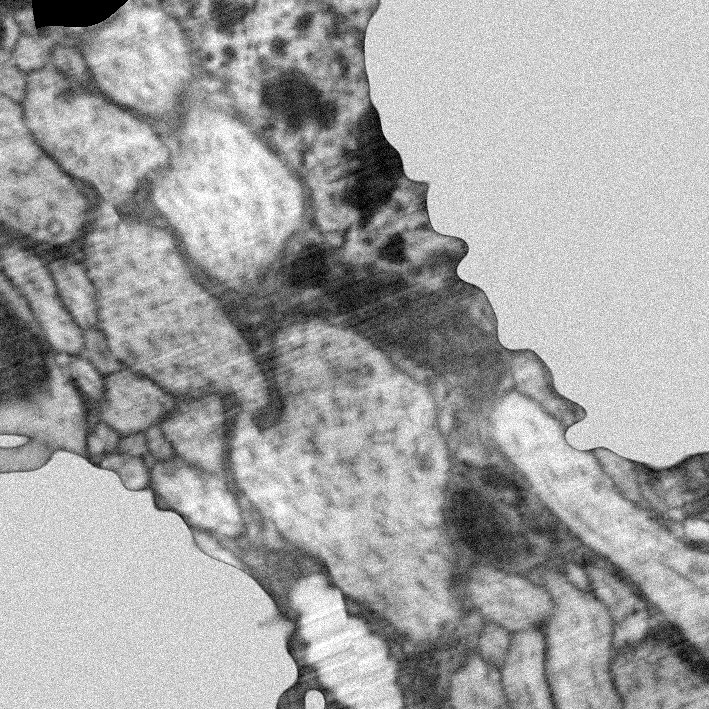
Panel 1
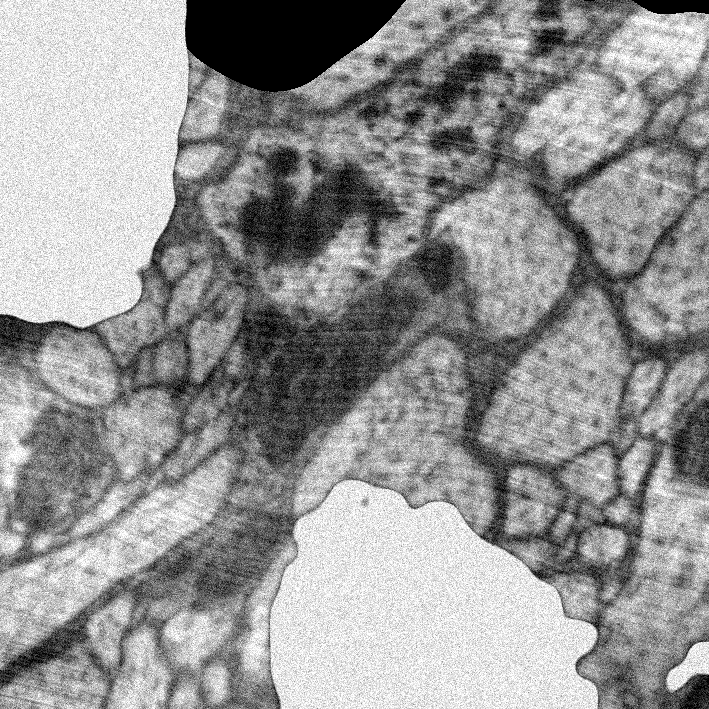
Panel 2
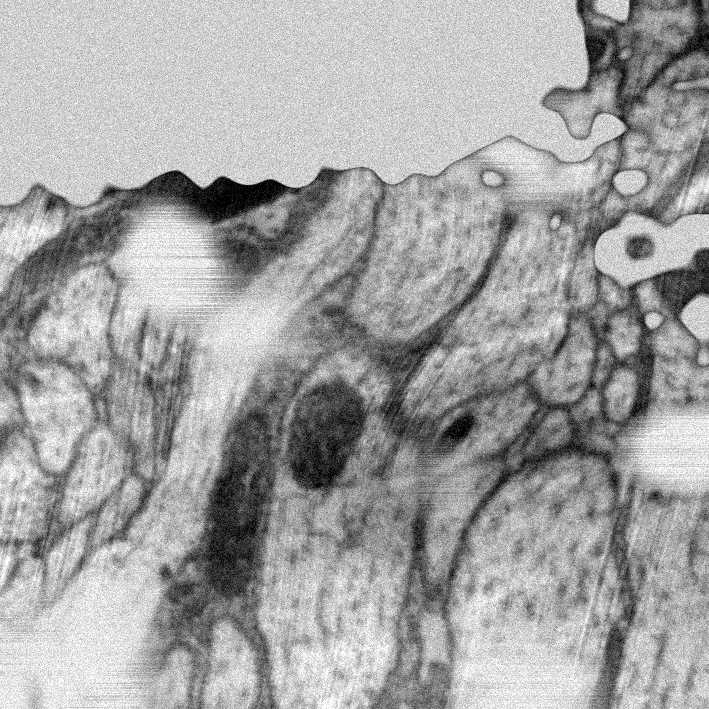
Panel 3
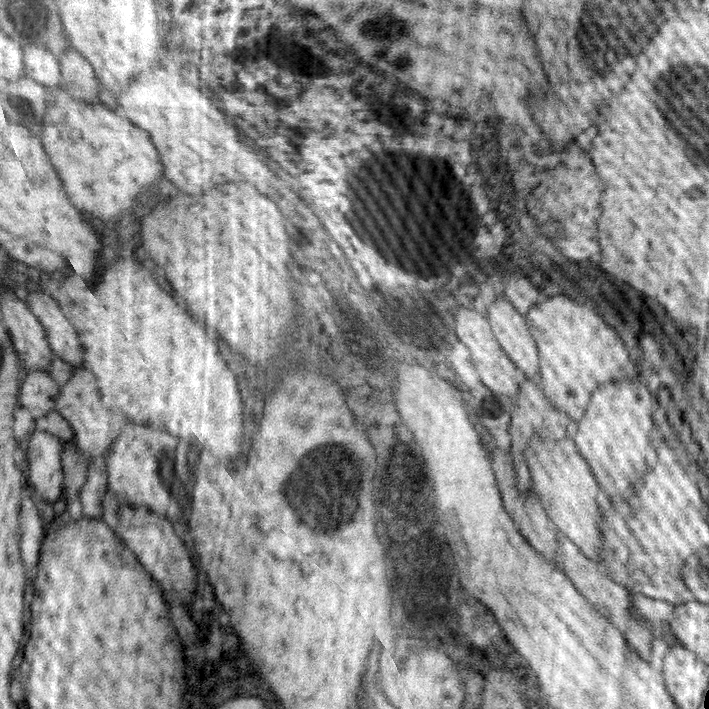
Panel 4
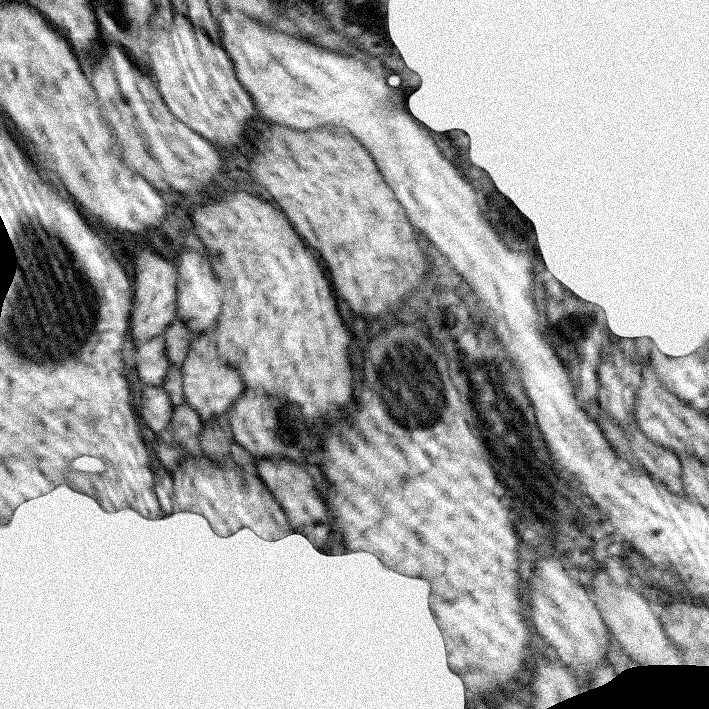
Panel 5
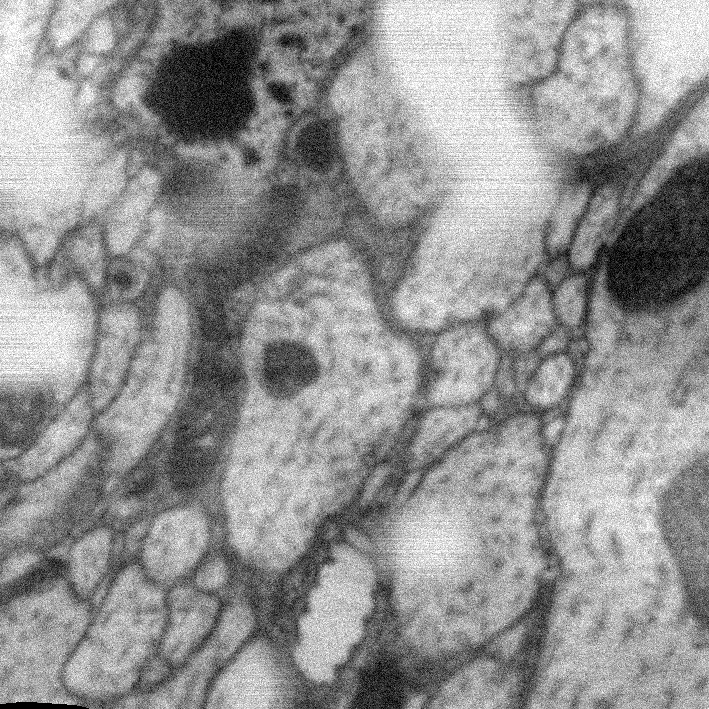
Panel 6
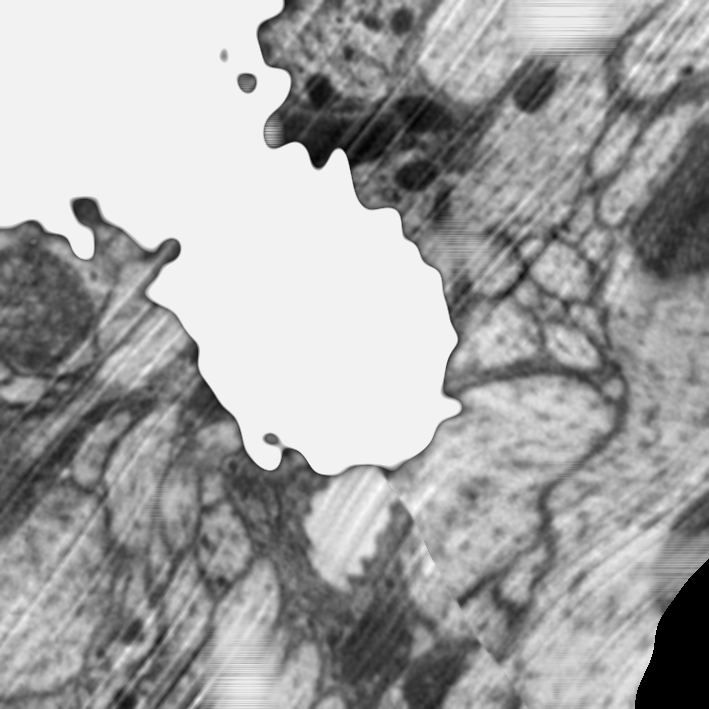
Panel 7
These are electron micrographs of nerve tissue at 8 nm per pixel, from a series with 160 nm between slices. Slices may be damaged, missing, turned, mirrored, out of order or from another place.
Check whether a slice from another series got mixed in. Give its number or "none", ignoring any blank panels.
none

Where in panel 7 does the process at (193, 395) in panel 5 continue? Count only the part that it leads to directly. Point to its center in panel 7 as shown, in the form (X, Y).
(558, 269)

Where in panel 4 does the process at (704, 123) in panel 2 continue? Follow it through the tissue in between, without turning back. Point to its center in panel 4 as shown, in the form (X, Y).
(39, 64)

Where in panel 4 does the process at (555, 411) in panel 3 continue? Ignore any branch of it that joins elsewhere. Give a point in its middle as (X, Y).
(93, 489)

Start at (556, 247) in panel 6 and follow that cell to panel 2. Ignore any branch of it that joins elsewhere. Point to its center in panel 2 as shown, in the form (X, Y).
(644, 384)

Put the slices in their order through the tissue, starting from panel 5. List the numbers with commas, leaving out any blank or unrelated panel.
5, 3, 4, 6, 2, 1, 7

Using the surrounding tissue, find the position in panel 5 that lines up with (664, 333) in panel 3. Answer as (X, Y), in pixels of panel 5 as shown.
(105, 344)

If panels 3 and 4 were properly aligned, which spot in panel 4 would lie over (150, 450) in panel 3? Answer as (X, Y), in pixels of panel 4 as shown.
(525, 502)

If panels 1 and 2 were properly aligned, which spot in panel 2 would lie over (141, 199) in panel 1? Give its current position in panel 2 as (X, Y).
(602, 241)

